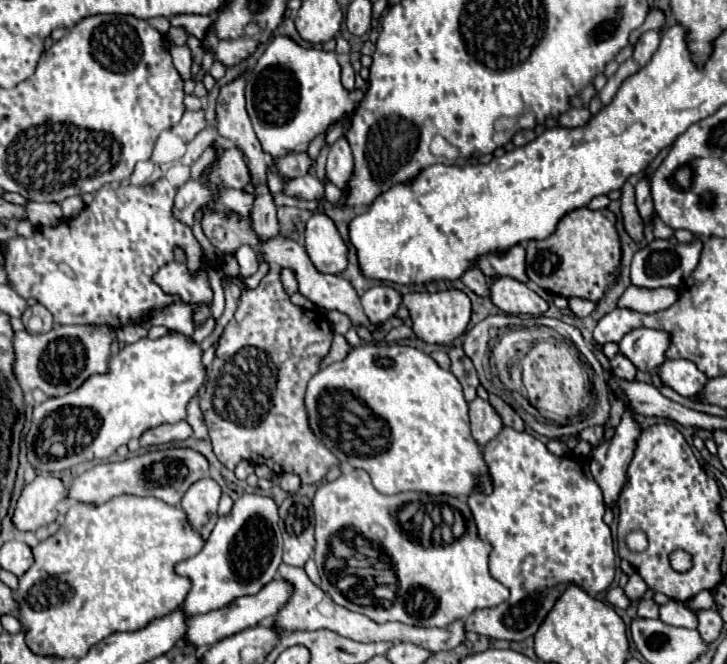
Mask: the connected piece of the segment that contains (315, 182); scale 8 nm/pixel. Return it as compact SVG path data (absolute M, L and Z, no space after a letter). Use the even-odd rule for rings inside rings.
M306 174L302 178L290 180L284 192L298 200L320 200L324 196L324 184L316 174Z

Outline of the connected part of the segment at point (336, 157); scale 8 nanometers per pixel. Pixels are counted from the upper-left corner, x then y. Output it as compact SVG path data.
M342 136L330 146L330 154L328 154L328 162L326 162L326 178L332 184L336 184L338 188L344 188L352 170L354 170L352 150L350 150L348 140Z

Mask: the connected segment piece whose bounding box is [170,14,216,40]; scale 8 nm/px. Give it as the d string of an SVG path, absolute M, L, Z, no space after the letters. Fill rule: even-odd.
M180 14L180 16L174 16L170 18L170 22L174 26L182 26L186 28L190 34L194 34L198 40L206 38L210 28L214 26L216 18L210 14L210 16L196 16L196 14Z

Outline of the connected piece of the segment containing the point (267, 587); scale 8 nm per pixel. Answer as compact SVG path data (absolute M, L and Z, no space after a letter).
M276 578L268 584L264 584L264 588L256 594L256 596L242 596L240 600L234 600L232 604L220 608L220 610L212 610L208 612L208 616L192 616L188 620L188 642L202 648L202 646L210 646L226 636L232 636L244 628L252 628L256 624L260 624L264 618L272 618L280 612L280 608L286 606L286 602L292 598L294 586L288 580Z

